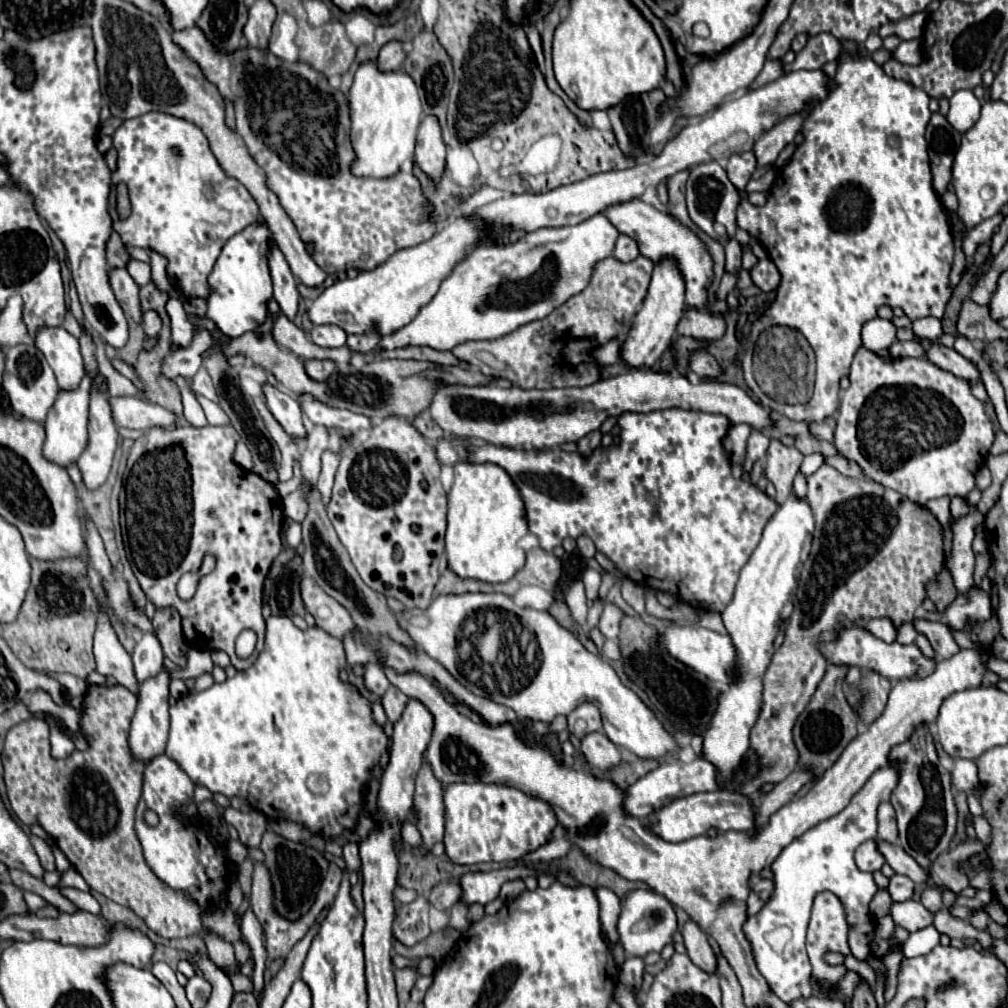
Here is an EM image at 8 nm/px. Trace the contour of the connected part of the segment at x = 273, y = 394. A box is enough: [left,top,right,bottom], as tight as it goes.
[262,382,306,438]

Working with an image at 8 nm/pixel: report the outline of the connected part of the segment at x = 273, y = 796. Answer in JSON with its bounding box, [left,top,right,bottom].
[166,616,388,838]

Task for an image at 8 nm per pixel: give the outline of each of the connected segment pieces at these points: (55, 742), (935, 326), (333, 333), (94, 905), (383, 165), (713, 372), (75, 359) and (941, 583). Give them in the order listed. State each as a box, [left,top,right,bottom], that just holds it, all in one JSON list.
[[44,716,76,760],[912,316,940,340],[310,324,346,348],[58,888,100,914],[348,60,422,178],[688,350,720,378],[34,326,84,390],[928,570,956,610]]

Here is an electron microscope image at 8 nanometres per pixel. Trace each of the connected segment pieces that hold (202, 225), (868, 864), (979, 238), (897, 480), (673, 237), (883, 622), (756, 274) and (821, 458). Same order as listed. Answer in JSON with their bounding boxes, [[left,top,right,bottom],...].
[[112,112,260,298],[856,840,884,872],[964,214,1002,256],[834,346,994,504],[602,198,712,310],[864,618,896,642],[750,258,780,292],[800,452,826,476]]

